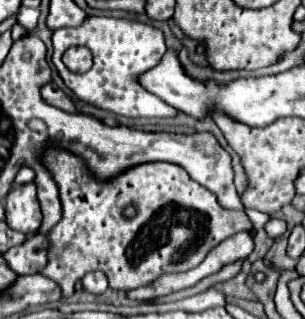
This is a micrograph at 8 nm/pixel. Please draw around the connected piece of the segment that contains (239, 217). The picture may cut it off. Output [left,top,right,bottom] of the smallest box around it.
[41,147,251,297]

